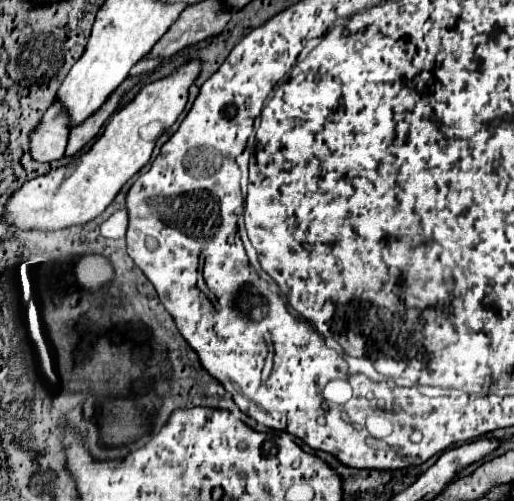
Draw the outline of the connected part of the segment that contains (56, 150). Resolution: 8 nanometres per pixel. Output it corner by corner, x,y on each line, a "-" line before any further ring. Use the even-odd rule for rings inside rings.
59,104
49,106
41,122
29,136
29,152
35,162
55,162
65,154
69,138
69,118

